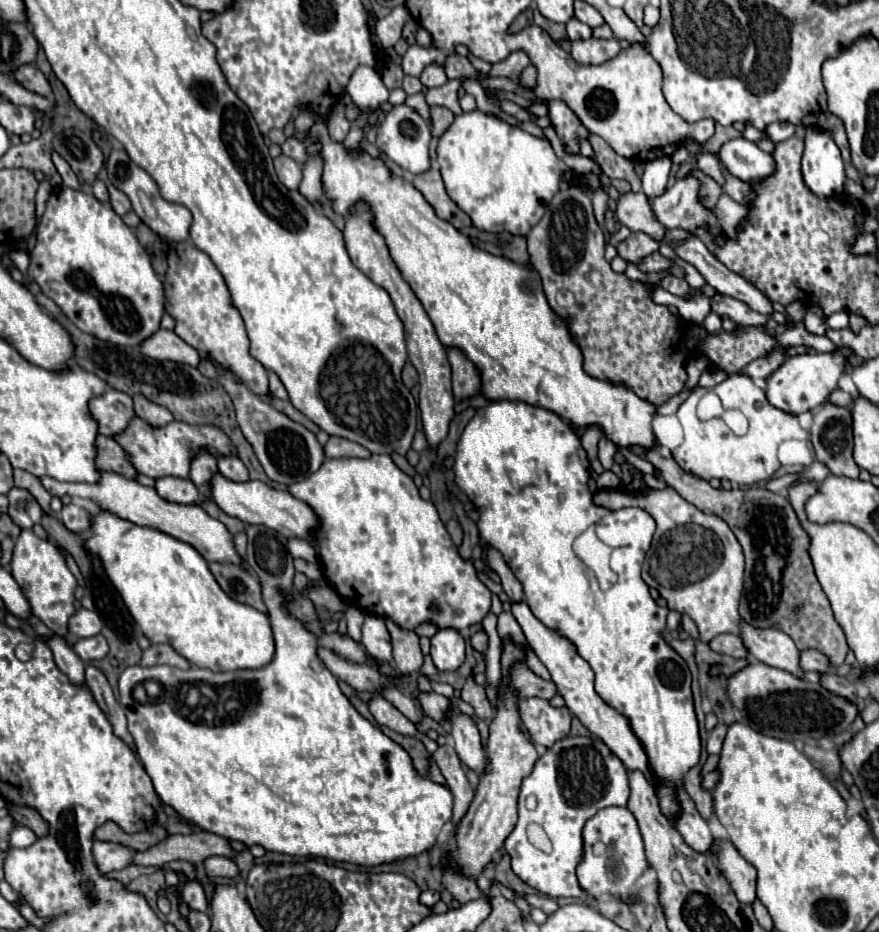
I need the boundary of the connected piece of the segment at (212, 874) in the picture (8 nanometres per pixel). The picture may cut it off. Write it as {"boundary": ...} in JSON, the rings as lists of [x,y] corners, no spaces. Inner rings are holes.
{"boundary":[[[209,856],[209,858],[205,858],[203,868],[205,868],[209,878],[219,878],[219,876],[221,878],[225,878],[225,876],[233,878],[237,874],[237,866],[225,856]]]}

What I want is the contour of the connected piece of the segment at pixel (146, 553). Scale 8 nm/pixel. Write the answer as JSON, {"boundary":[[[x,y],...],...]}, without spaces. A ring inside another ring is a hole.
{"boundary":[[[105,508],[91,516],[91,532],[93,536],[85,542],[87,552],[101,560],[127,610],[153,644],[171,644],[193,666],[213,672],[261,668],[271,662],[275,646],[269,618],[231,600],[191,544],[155,528],[137,526]]]}

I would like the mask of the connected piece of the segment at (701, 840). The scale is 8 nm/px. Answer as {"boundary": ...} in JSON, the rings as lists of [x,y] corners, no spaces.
{"boundary":[[[683,788],[677,792],[677,796],[681,802],[681,814],[675,822],[677,832],[683,836],[687,846],[691,846],[695,852],[711,856],[713,836],[707,822],[697,814],[697,810],[693,810],[693,802],[689,802],[689,796],[685,794]]]}

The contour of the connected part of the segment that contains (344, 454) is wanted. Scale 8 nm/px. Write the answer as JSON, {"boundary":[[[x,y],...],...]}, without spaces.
{"boundary":[[[331,436],[327,446],[325,446],[325,456],[327,458],[369,458],[371,452],[365,450],[361,444]]]}

